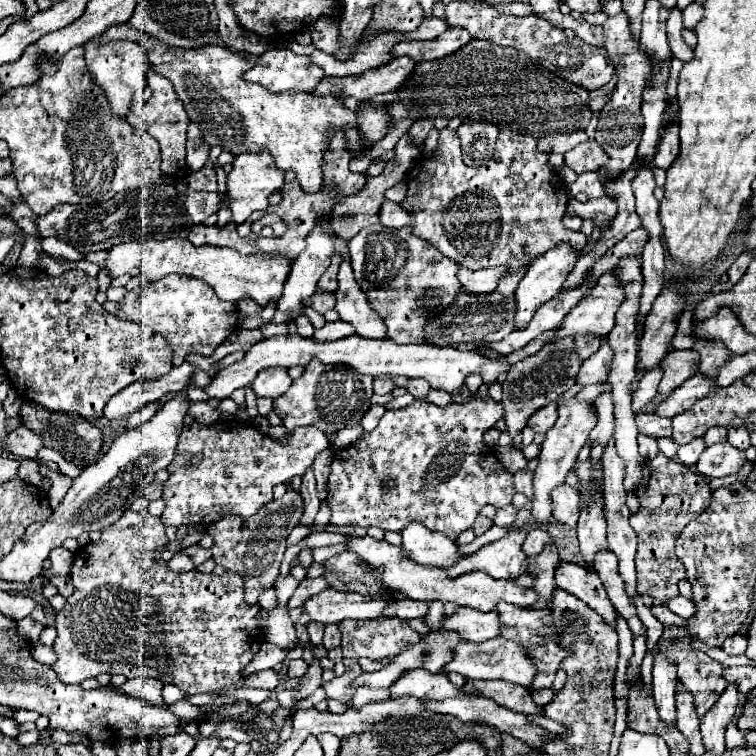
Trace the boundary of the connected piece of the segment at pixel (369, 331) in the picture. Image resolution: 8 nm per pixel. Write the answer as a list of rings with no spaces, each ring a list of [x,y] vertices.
[[[337,237],[337,251],[343,255],[339,289],[337,289],[337,305],[335,305],[339,319],[351,323],[357,329],[357,335],[361,337],[369,337],[369,339],[387,337],[387,327],[383,319],[379,319],[379,313],[371,309],[371,305],[367,303],[367,297],[363,295],[359,283],[353,277],[349,253],[347,253],[347,241]]]

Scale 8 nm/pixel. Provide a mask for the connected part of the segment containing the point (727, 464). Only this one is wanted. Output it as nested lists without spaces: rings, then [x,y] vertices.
[[[717,443],[709,445],[697,461],[697,473],[713,479],[737,473],[745,463],[745,453],[735,449],[731,443]]]

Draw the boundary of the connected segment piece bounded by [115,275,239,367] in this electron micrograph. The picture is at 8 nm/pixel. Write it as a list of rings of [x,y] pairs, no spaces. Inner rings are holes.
[[[167,275],[157,283],[149,283],[143,293],[129,291],[119,301],[115,317],[121,321],[135,321],[139,325],[147,325],[161,333],[175,351],[175,367],[179,367],[179,363],[183,363],[183,359],[191,353],[209,357],[239,325],[239,313],[233,303],[217,299],[211,287],[203,281],[183,275]]]

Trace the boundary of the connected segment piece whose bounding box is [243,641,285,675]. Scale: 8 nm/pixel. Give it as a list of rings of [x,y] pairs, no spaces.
[[[263,641],[257,655],[254,655],[253,661],[245,666],[243,675],[250,675],[255,671],[263,671],[263,669],[271,669],[273,665],[281,663],[283,659],[285,659],[285,655],[283,655],[281,647],[275,647],[268,641]]]

